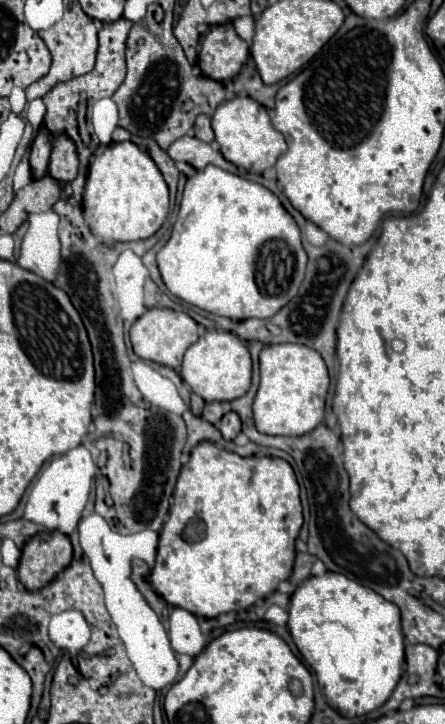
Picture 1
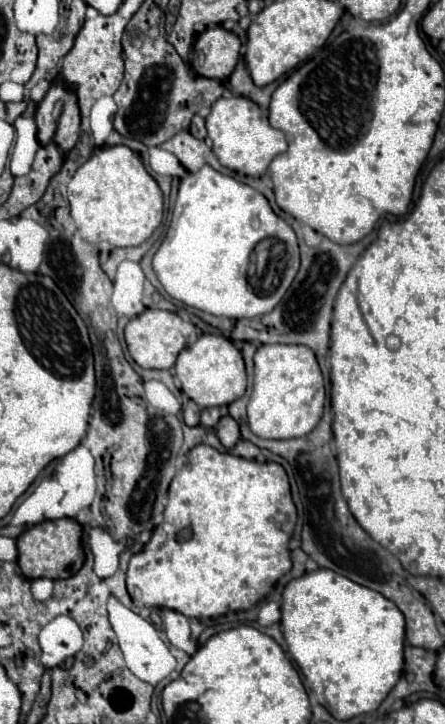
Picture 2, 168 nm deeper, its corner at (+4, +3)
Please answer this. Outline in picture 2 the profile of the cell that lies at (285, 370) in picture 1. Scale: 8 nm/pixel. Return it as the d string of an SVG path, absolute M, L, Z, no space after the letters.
M259 345L255 353L255 383L247 403L251 431L261 439L303 437L319 423L325 403L323 375L315 353L305 345Z

